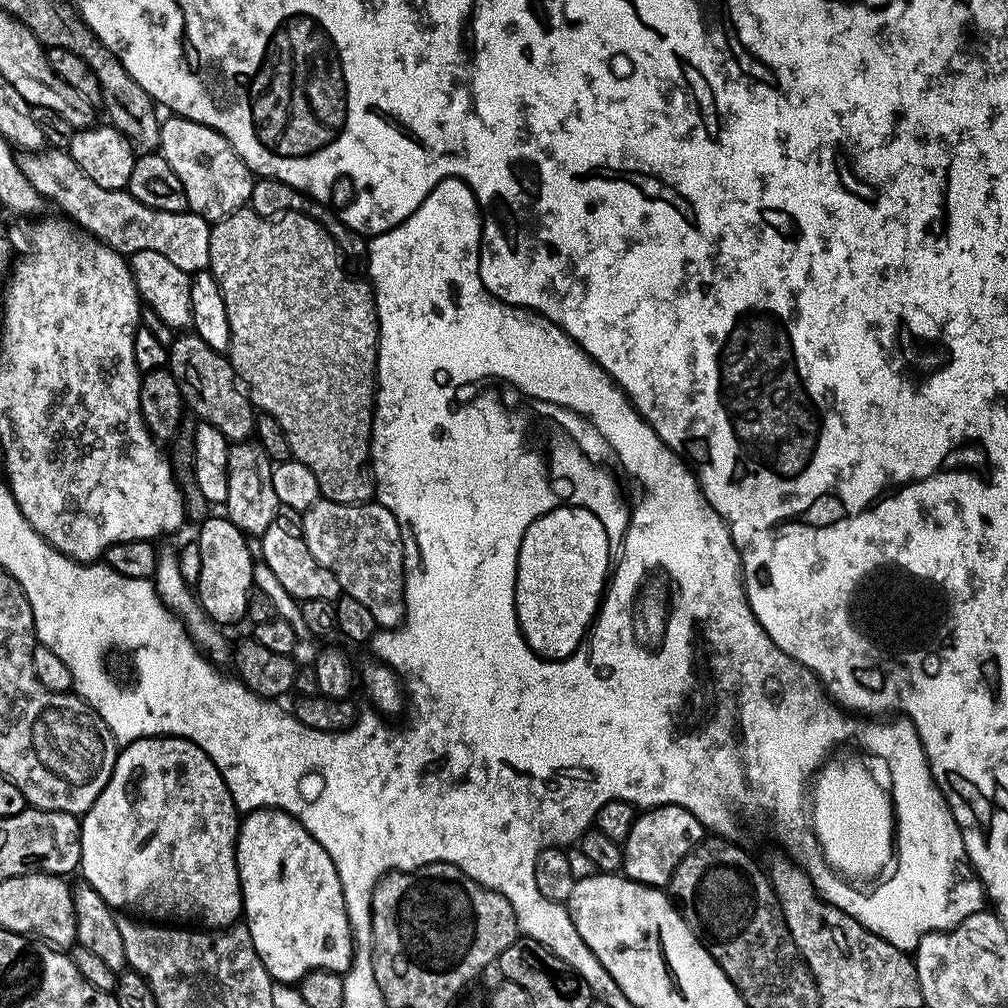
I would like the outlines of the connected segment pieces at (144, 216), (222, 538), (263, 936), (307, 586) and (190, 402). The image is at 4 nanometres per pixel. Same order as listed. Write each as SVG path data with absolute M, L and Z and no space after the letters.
M41 150L38 152L24 152L19 157L20 169L22 174L26 174L26 182L38 190L38 194L43 196L49 205L57 204L61 208L63 215L78 228L87 232L89 236L95 236L101 244L106 244L114 251L121 254L131 254L138 250L158 250L174 262L184 272L195 274L203 272L208 268L208 259L210 258L210 224L209 221L203 220L200 216L195 216L192 212L163 212L154 210L138 198L134 198L126 190L111 192L102 190L98 182L91 178L86 178L74 162L74 158L66 150Z
M220 514L220 516L209 515L199 525L198 529L200 529L198 543L202 554L202 574L198 578L196 585L194 585L194 591L200 601L200 605L203 606L204 613L221 626L236 624L240 619L243 621L248 614L248 599L254 590L252 582L254 559L250 554L250 550L247 549L248 537L244 535L242 529L234 526L234 522L230 522L227 515L224 514Z
M256 808L239 821L236 833L236 865L240 875L243 919L254 938L254 950L273 981L295 985L307 972L325 968L341 974L352 965L352 927L342 898L338 870L326 850L288 812L277 808Z
M281 508L276 513L274 522L266 526L266 530L259 536L262 546L261 560L270 566L270 570L278 577L278 582L286 589L286 594L290 594L297 602L303 602L310 598L322 598L323 600L337 601L342 593L338 578L310 554L310 546L306 546L304 537L304 518L301 513Z
M191 330L177 336L180 337L171 341L168 349L166 367L174 374L185 405L203 423L222 430L229 442L247 441L256 427L254 405L238 383L231 359L225 353L206 346L206 342L202 342L202 338L198 338Z

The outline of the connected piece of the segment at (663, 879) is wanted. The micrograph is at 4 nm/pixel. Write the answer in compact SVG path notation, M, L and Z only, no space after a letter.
M663 804L657 808L641 811L630 830L630 838L622 845L624 850L623 875L639 884L663 889L672 881L674 870L690 850L705 839L706 830L690 810L677 804Z

